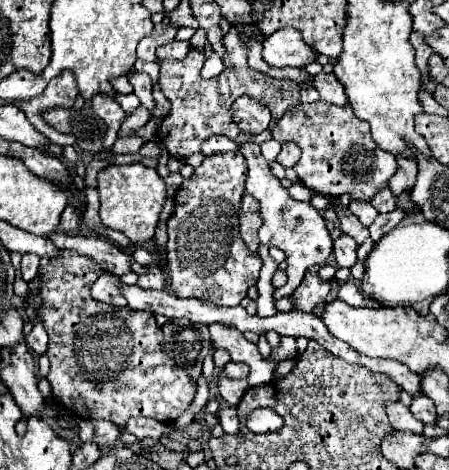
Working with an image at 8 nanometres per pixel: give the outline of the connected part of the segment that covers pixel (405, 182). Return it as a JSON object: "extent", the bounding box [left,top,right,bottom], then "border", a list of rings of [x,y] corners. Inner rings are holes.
{"extent":[389,160,417,200],"border":[[[397,160],[397,164],[399,164],[399,170],[391,178],[391,184],[389,184],[389,190],[393,192],[395,200],[399,200],[401,194],[411,194],[411,186],[417,180],[417,162]]]}

